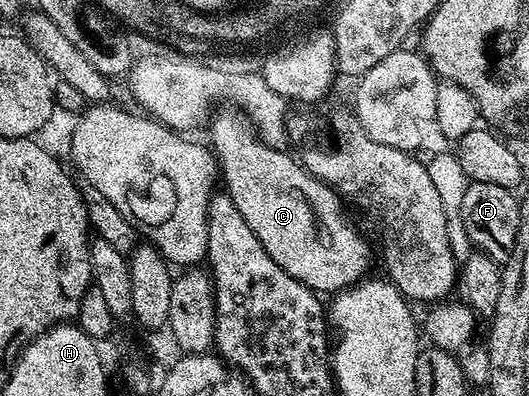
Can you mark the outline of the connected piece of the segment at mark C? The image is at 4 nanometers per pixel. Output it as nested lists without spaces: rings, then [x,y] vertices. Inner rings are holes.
[[[240,110],[220,111],[212,116],[208,124],[208,146],[217,156],[217,166],[223,183],[225,179],[224,190],[231,197],[231,201],[235,201],[235,209],[243,213],[243,221],[247,221],[247,225],[251,225],[251,229],[259,237],[263,249],[271,253],[271,261],[275,261],[275,265],[282,267],[288,275],[318,293],[336,293],[362,282],[370,274],[369,247],[365,244],[364,237],[353,228],[352,221],[345,216],[345,211],[341,208],[341,196],[332,187],[310,175],[294,156],[292,159],[288,155],[288,150],[268,147]]]

